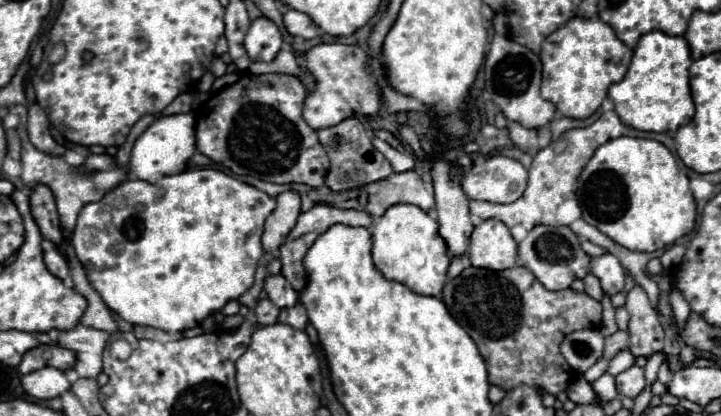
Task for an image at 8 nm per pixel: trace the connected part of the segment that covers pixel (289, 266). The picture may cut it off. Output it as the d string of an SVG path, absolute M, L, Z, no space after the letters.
M316 204L314 208L310 208L308 212L302 212L296 226L292 228L292 232L288 234L284 246L280 248L280 260L282 260L282 276L292 284L292 288L296 288L296 292L302 292L306 286L306 268L304 268L304 256L310 250L310 246L314 244L314 240L324 234L330 226L334 224L346 224L346 226L362 226L362 228L370 228L372 226L372 216L368 212L362 210L340 210L328 204Z

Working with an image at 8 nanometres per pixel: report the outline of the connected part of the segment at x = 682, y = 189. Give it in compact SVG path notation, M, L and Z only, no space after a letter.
M622 136L602 144L580 174L576 182L576 196L582 208L582 218L628 250L662 250L664 246L670 246L678 238L690 234L696 226L696 202L690 192L688 176L680 172L672 152L650 138Z

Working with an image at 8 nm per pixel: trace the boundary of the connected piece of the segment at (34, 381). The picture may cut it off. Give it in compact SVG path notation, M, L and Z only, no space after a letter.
M44 366L40 370L24 374L22 386L24 386L26 394L40 398L40 400L50 400L50 398L62 396L64 392L70 390L70 382L68 382L66 374L52 366Z

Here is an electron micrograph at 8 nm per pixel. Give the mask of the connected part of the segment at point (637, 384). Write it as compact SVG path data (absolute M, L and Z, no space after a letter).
M636 364L616 376L616 388L618 388L618 394L622 394L622 396L636 398L644 390L644 386L646 386L644 368L640 368Z

